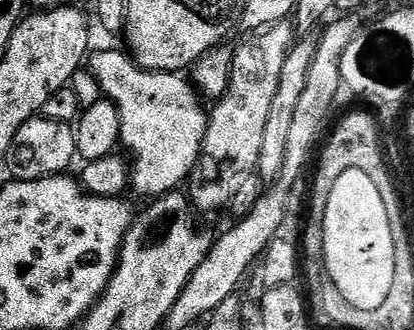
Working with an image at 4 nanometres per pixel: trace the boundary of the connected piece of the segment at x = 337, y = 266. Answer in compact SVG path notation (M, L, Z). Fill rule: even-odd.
M363 171L343 172L327 199L326 219L321 233L321 251L325 253L327 272L341 293L341 301L360 310L374 310L391 296L391 283L395 280L395 241L392 240L388 205L381 195L382 187Z

